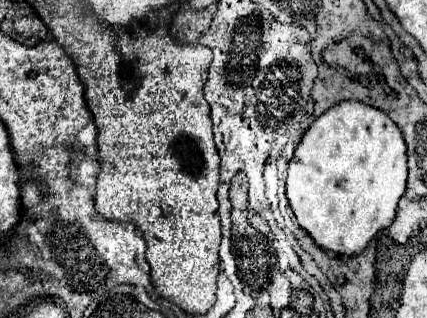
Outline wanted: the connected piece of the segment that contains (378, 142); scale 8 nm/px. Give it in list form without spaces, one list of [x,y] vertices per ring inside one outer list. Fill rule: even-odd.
[[[351,100],[321,114],[305,132],[289,162],[287,198],[299,226],[319,248],[355,256],[379,230],[391,226],[405,182],[407,154],[401,130],[383,110]]]

